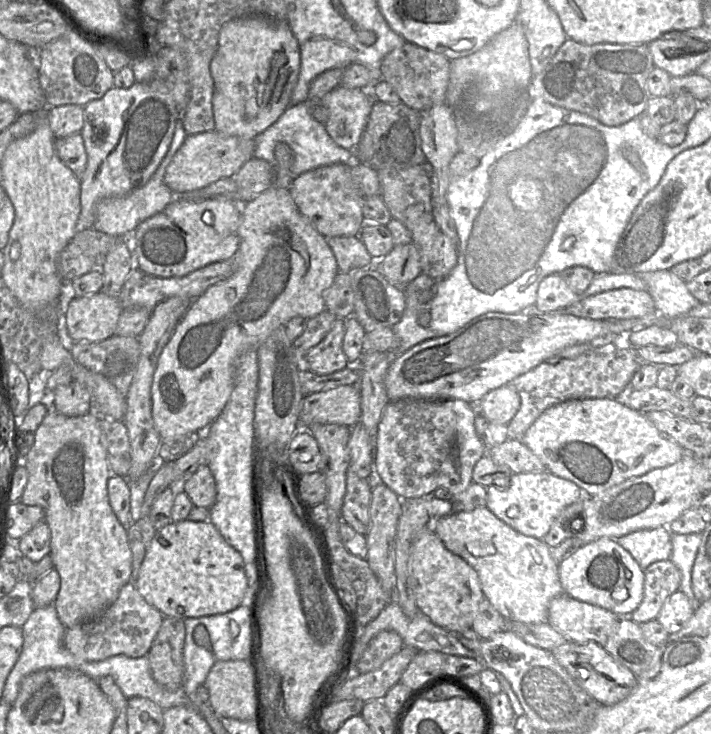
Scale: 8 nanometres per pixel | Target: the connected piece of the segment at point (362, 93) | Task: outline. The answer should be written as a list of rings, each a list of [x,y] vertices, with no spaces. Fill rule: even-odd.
[[[339,85],[319,102],[329,112],[325,128],[339,146],[353,150],[362,137],[373,101],[366,89],[346,88]]]

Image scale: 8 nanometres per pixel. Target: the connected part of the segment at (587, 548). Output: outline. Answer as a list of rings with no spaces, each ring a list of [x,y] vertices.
[[[602,537],[577,548],[560,563],[558,572],[565,594],[617,616],[629,617],[644,597],[644,571],[616,539]]]

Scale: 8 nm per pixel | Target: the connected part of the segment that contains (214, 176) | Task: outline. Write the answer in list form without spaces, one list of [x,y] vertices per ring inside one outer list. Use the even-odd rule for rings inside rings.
[[[216,130],[187,135],[166,168],[165,184],[176,194],[204,188],[220,179],[233,177],[254,157],[255,140],[228,136]]]

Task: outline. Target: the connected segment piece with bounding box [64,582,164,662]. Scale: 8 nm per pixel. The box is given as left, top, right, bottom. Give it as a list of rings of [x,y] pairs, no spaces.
[[[128,582],[100,617],[66,628],[64,646],[76,658],[86,662],[102,661],[116,655],[143,657],[151,648],[163,619],[164,616],[141,596],[134,582]]]

